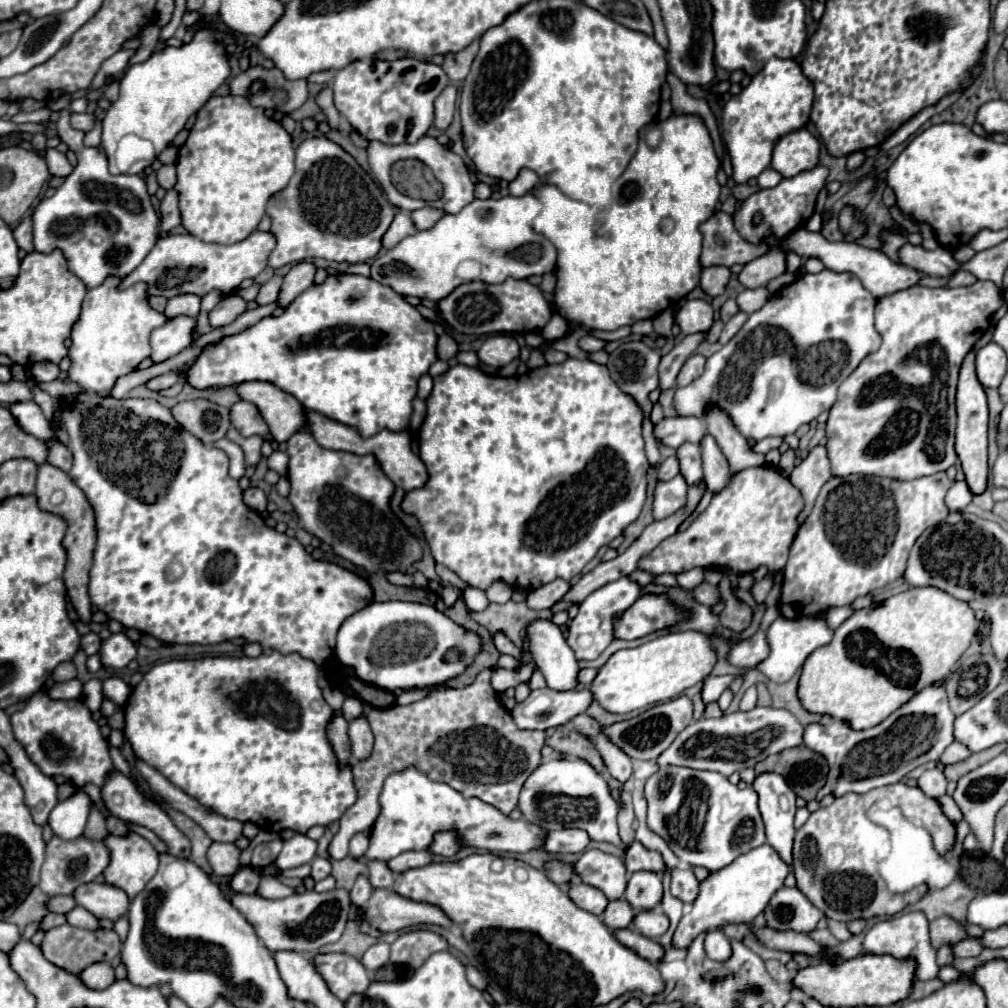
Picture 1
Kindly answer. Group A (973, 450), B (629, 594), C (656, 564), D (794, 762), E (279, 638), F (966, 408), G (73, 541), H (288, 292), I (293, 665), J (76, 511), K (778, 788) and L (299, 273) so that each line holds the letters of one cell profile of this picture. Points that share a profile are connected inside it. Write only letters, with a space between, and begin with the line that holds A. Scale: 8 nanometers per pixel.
A F
B
C
D
E
G J
H L
I
K

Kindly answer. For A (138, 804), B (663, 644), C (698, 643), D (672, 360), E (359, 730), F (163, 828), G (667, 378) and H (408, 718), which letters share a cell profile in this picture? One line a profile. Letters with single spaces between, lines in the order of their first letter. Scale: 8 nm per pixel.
A F
B C
D G
E
H

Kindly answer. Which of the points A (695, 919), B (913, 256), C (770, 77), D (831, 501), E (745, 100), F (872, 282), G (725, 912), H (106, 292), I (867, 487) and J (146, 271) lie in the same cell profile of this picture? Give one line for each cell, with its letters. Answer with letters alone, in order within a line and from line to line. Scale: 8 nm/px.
A G
B
C E
D I
F
H
J

